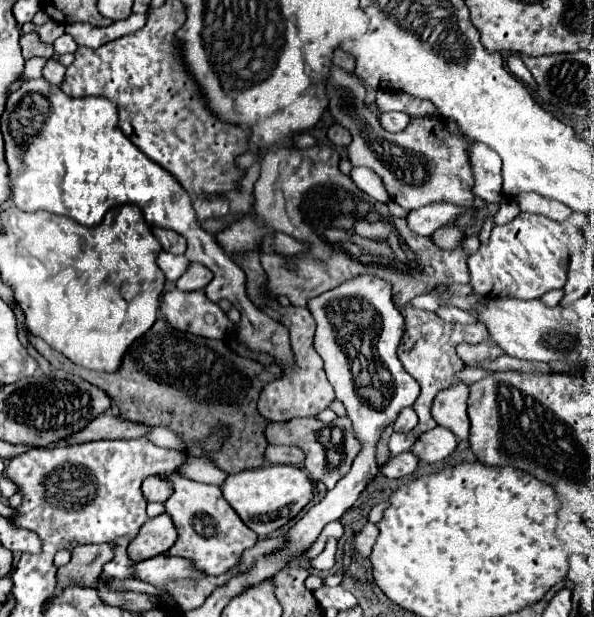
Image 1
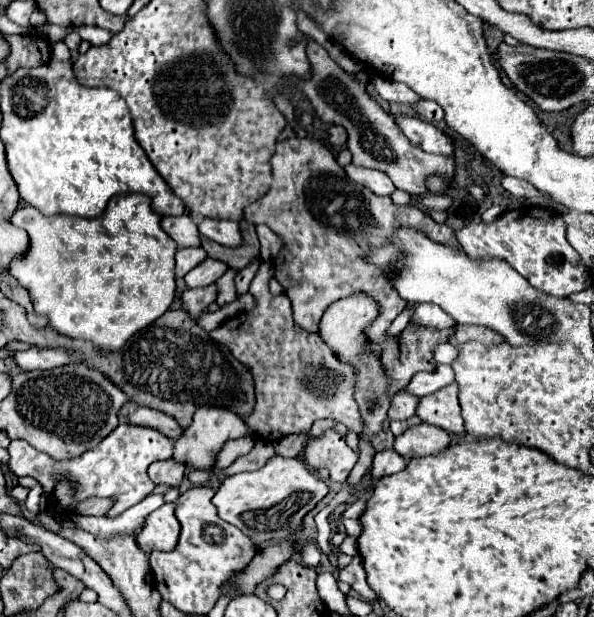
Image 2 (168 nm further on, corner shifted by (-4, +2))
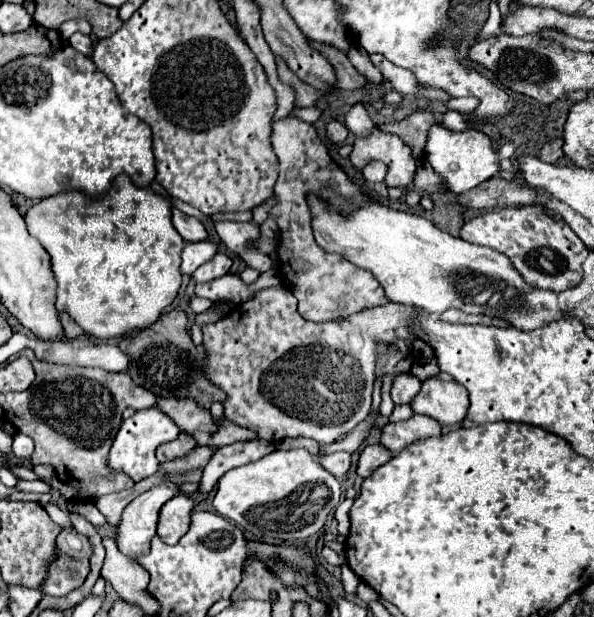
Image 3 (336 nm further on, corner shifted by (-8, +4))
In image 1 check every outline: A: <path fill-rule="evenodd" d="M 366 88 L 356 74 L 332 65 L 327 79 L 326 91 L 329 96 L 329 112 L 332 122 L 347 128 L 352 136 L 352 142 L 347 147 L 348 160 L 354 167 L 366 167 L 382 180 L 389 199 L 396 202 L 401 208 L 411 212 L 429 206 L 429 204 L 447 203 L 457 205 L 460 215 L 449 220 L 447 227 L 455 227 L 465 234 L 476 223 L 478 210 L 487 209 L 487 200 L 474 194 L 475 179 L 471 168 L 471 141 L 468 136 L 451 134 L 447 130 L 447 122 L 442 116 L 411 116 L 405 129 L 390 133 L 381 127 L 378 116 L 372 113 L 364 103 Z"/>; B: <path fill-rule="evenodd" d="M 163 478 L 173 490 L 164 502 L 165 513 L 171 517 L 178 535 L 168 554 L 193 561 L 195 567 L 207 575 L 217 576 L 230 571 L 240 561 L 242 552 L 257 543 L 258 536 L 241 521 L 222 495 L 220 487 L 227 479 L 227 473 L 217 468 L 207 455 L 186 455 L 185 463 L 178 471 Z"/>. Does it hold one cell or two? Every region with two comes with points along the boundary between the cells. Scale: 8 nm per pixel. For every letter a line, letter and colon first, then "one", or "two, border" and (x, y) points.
A: one
B: two, border (178, 470), (191, 479), (220, 486)

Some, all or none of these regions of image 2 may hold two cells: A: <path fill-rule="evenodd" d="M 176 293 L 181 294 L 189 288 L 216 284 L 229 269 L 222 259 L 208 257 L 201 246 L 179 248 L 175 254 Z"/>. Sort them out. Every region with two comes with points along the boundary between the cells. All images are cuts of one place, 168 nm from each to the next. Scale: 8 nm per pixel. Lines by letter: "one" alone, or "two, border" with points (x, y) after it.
A: two, border (207, 257), (195, 265), (183, 277), (186, 286)

